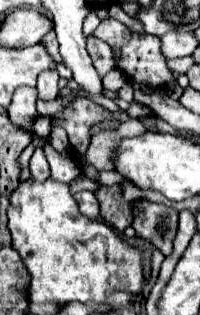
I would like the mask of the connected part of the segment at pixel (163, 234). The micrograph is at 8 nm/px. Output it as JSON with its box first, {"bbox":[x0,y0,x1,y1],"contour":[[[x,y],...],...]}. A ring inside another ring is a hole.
{"bbox":[133,200,179,256],"contour":[[[147,200],[133,202],[133,228],[139,238],[149,240],[165,256],[173,252],[173,240],[177,236],[179,212],[165,204],[153,204]]]}

